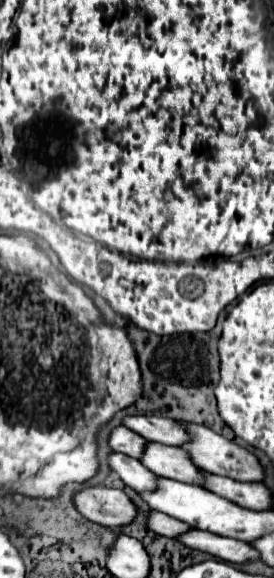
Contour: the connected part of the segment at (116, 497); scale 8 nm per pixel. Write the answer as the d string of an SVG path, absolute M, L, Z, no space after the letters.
M110 487L80 489L74 493L72 501L86 519L104 527L128 525L136 515L134 503L122 491Z

